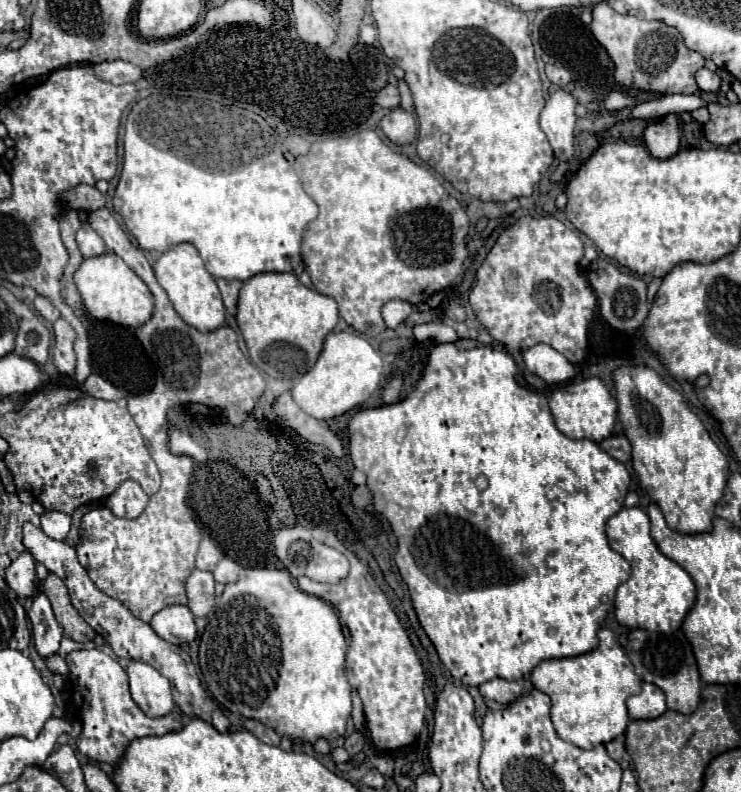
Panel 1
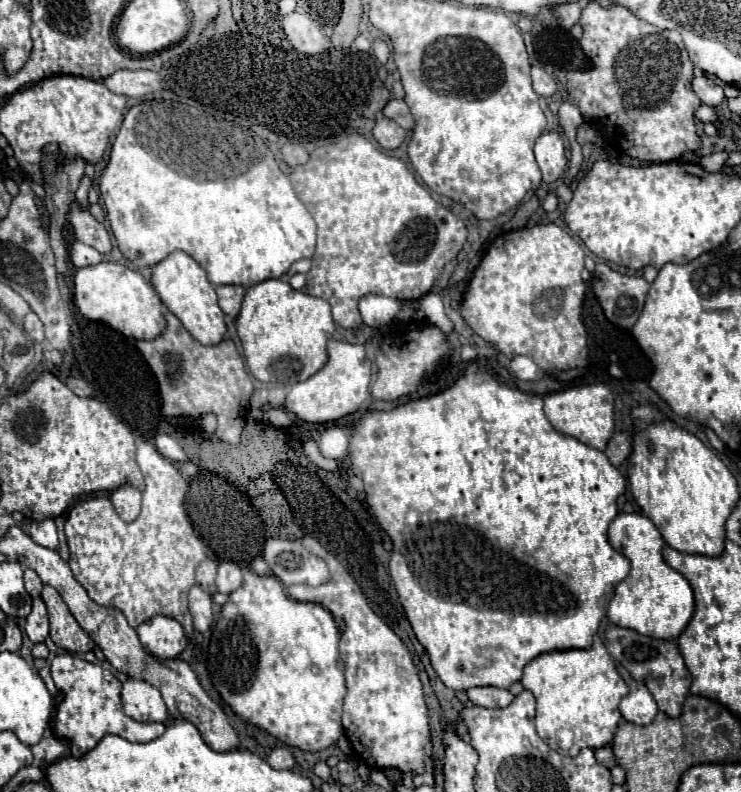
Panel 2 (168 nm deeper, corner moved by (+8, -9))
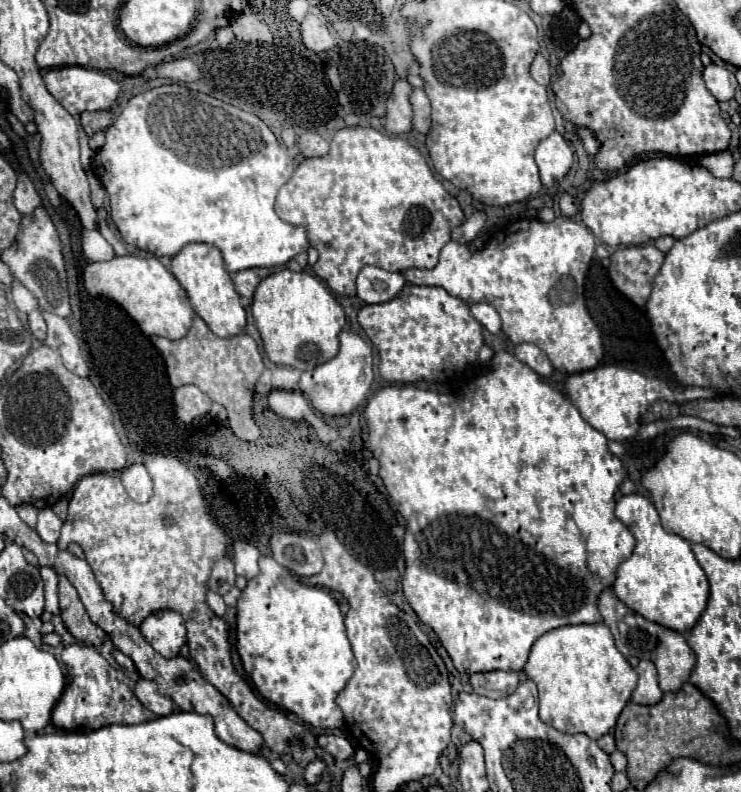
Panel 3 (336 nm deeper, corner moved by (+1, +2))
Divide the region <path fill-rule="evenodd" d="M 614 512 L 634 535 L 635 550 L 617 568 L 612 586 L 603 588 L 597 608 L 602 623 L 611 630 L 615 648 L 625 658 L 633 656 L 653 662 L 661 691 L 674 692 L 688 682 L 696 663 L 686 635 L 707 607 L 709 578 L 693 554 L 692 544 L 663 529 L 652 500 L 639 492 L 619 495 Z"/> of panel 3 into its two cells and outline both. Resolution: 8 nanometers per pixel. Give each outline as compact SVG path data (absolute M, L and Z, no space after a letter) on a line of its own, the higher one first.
M639 492L619 495L614 512L636 539L631 557L617 568L612 584L616 597L648 621L687 635L701 618L710 595L709 578L693 554L692 544L663 529L652 500Z
M613 586L603 588L603 592L597 600L597 608L602 617L602 623L611 630L615 640L615 648L625 658L633 656L639 660L648 659L654 663L658 672L658 683L661 691L664 693L674 692L679 690L685 682L688 682L696 658L695 653L688 645L688 641L686 641L686 635L648 621L639 613L629 609L623 601L616 597Z

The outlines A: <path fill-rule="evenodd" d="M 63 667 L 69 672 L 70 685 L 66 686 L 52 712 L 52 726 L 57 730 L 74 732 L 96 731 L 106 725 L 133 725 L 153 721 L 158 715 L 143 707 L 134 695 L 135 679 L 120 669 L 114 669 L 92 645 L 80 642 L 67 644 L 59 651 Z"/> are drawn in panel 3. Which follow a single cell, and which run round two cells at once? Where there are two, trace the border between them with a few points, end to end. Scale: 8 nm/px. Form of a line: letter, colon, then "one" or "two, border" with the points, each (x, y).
A: one

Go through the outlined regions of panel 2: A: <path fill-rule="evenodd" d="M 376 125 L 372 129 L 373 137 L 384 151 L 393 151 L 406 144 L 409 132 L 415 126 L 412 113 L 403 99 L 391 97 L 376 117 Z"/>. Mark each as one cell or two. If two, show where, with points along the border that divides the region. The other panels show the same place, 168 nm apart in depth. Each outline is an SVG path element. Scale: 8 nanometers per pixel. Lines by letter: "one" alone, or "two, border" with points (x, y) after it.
A: two, border (380, 116), (393, 119), (408, 132)

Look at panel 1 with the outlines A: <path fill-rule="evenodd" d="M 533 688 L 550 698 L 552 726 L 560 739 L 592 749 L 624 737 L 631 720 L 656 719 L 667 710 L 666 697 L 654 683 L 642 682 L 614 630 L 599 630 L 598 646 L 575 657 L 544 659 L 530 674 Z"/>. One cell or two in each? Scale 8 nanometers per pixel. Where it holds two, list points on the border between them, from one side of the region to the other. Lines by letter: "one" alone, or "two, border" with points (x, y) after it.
A: two, border (643, 682), (640, 690), (632, 694), (625, 701), (630, 720)

